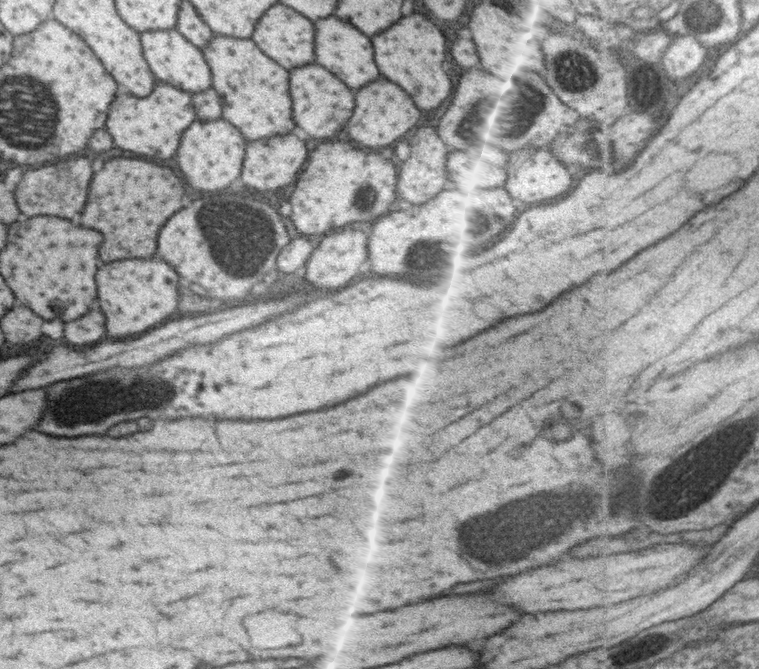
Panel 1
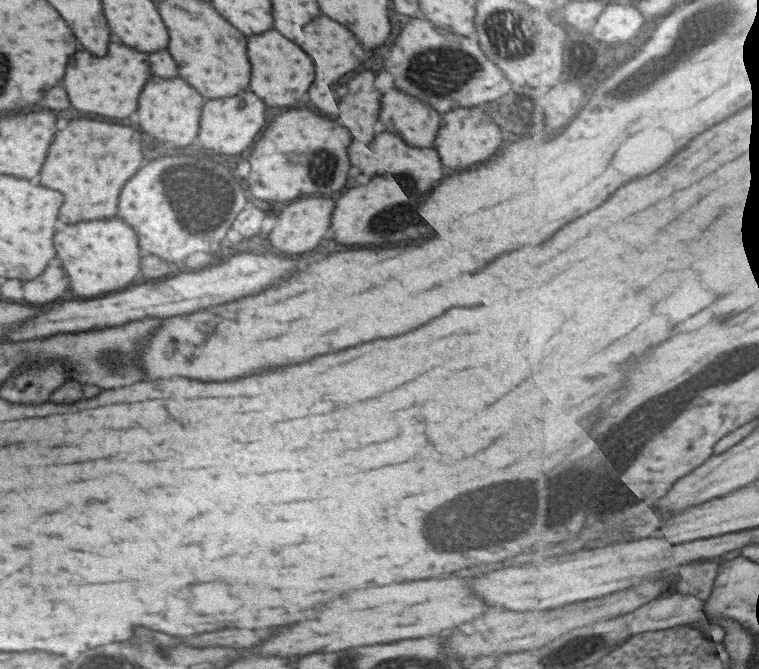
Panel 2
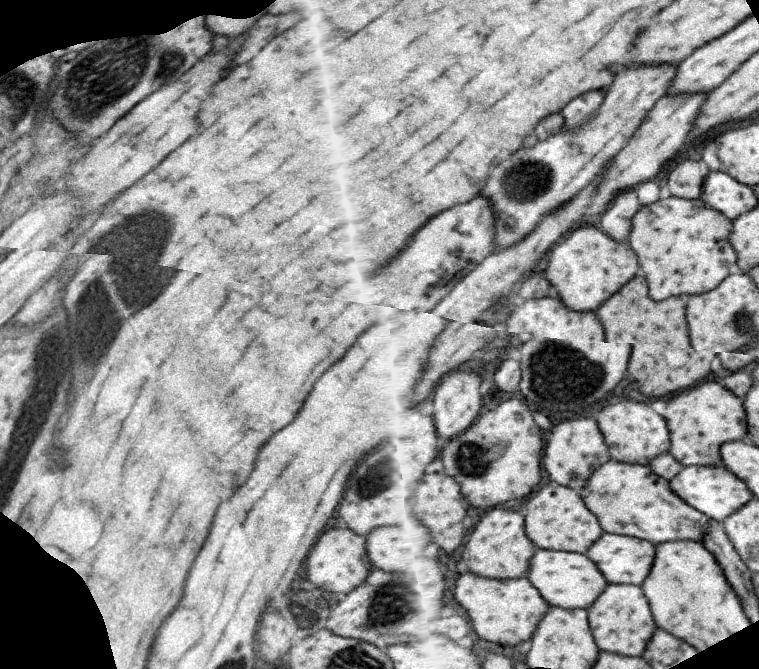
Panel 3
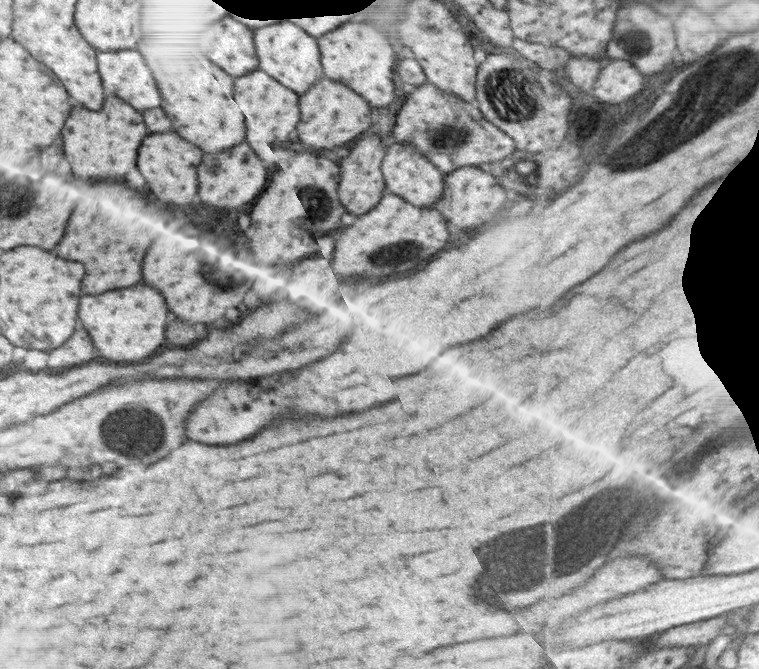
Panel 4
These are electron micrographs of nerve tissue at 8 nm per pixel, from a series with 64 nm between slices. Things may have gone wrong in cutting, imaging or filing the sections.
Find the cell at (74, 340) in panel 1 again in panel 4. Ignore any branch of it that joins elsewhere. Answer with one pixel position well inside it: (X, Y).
(80, 349)

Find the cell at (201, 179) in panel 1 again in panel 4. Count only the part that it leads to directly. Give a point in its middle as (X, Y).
(169, 164)

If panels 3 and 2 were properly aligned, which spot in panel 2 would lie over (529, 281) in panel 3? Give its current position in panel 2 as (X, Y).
(163, 271)

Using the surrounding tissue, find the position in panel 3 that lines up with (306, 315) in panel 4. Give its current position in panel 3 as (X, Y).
(459, 371)

